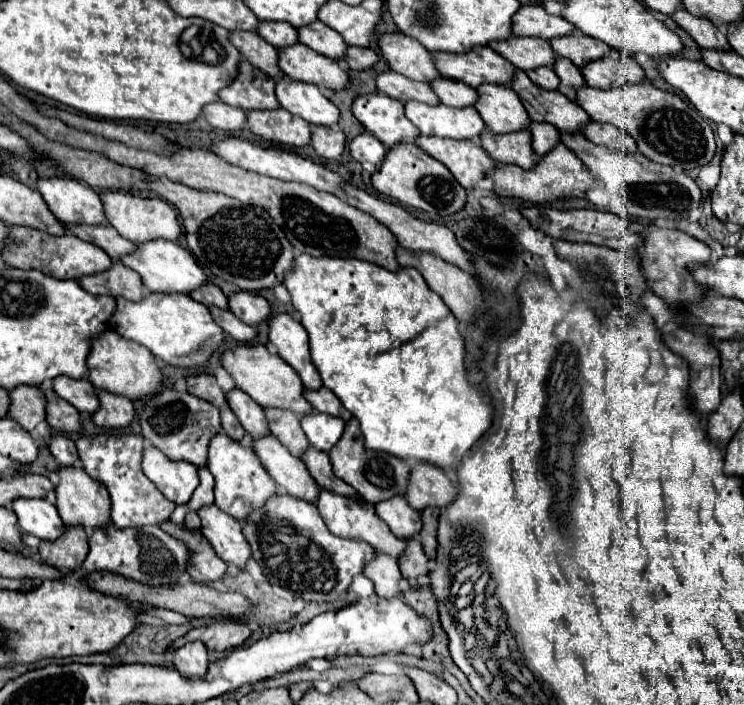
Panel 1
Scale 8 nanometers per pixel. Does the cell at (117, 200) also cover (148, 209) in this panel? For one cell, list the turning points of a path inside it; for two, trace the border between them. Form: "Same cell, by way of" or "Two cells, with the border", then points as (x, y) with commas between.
Same cell, by way of (133, 206)

